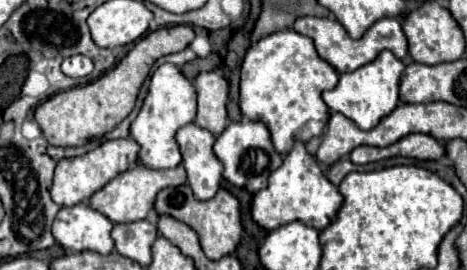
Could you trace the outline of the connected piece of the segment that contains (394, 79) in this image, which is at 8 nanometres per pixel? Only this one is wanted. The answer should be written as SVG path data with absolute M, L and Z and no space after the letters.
M384 50L378 54L374 62L354 72L340 74L336 88L322 92L322 98L332 112L340 112L346 118L354 120L362 130L370 130L398 106L398 90L400 90L400 78L404 74L404 68L406 66L402 64L402 60L398 60L390 50Z

